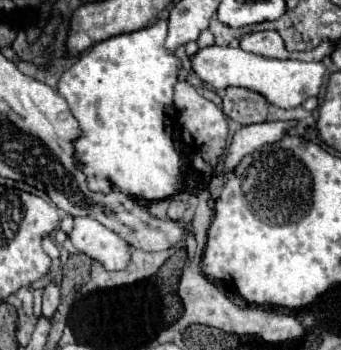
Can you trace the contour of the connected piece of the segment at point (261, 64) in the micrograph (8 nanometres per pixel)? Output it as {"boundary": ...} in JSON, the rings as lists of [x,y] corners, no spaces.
{"boundary":[[[205,47],[199,49],[199,53],[191,59],[193,71],[199,75],[199,79],[205,85],[211,85],[215,89],[225,89],[225,87],[247,87],[257,93],[261,93],[269,103],[281,107],[281,109],[291,109],[301,105],[309,97],[317,97],[323,85],[323,73],[325,65],[323,63],[305,63],[305,61],[283,61],[283,59],[271,59],[255,53],[247,53],[243,49],[233,49],[233,47]]]}

